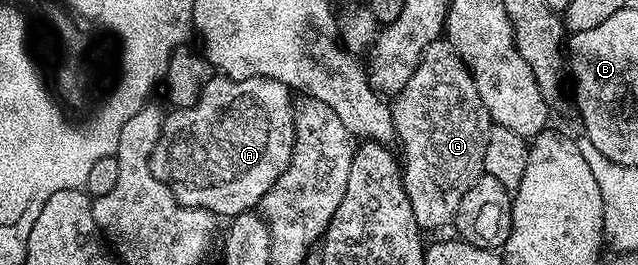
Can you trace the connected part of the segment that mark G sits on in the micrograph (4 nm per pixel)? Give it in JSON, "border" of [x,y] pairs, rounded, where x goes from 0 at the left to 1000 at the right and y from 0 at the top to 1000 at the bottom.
{"border":[[[687,151],[679,158],[660,204],[660,234],[650,257],[650,272],[644,287],[644,302],[638,309],[635,328],[629,336],[627,355],[621,358],[613,385],[616,408],[616,498],[619,509],[621,547],[629,547],[629,581],[625,566],[625,596],[632,615],[629,626],[629,687],[635,698],[635,725],[641,743],[644,770],[644,800],[650,815],[654,849],[660,857],[661,872],[672,875],[672,868],[685,868],[690,853],[697,853],[712,834],[716,815],[716,789],[719,785],[719,755],[726,755],[726,740],[732,725],[732,709],[738,709],[738,694],[745,694],[745,679],[751,679],[760,638],[760,547],[763,543],[763,513],[766,509],[766,479],[770,472],[766,453],[766,426],[757,392],[757,377],[751,362],[751,332],[745,332],[745,302],[741,275],[737,272],[729,234],[710,189],[702,155]]]}

